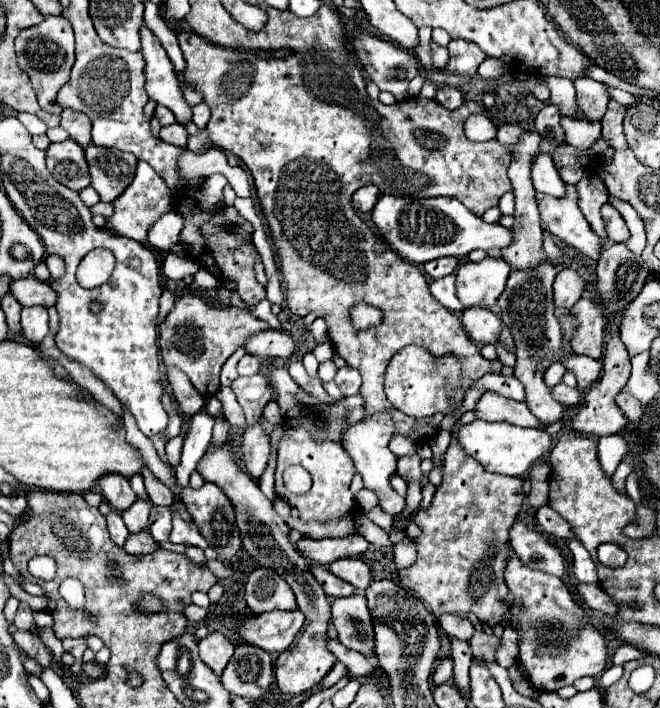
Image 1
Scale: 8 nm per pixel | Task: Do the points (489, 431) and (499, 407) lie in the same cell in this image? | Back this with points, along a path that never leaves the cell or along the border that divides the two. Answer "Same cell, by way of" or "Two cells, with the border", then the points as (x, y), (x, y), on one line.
Two cells, with the border (477, 419), (485, 420), (486, 422), (504, 421), (521, 427), (541, 428), (542, 430), (545, 430), (546, 432), (549, 432), (552, 436), (554, 436)

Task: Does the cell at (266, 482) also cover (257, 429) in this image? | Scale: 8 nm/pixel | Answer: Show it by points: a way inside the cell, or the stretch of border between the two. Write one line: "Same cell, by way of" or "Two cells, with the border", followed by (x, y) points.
Two cells, with the border (258, 480), (261, 478), (264, 471), (267, 468), (267, 463), (271, 453), (271, 447)

